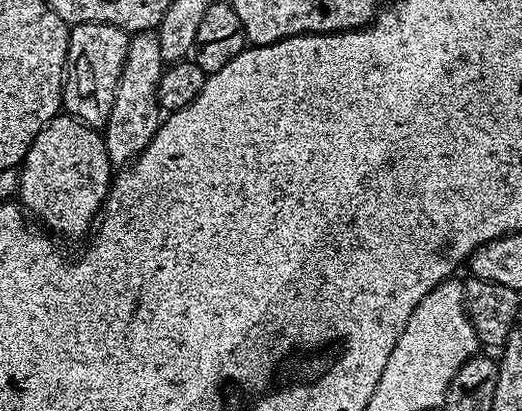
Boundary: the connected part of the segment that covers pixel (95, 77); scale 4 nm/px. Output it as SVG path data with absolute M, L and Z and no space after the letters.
M74 25L70 28L63 82L63 109L68 116L76 117L90 127L104 127L111 115L111 107L115 103L115 91L119 87L119 79L127 59L129 39L130 34L110 25Z

